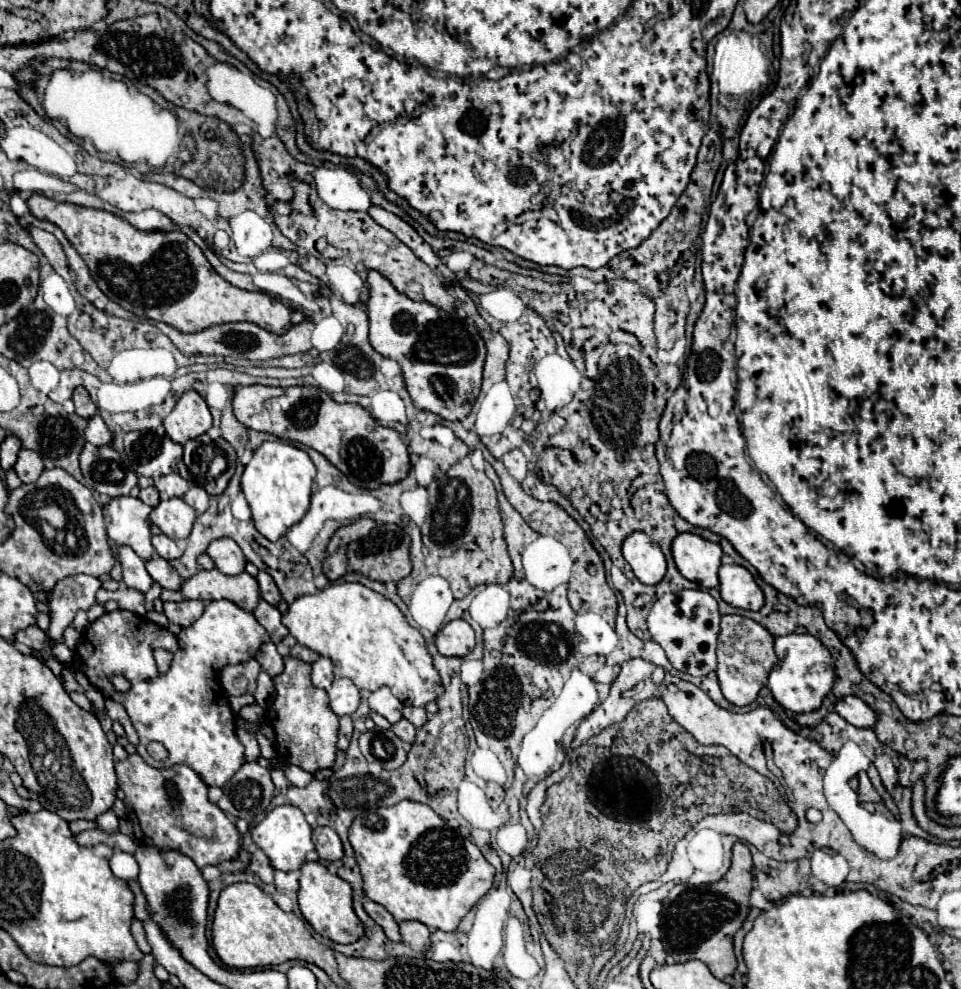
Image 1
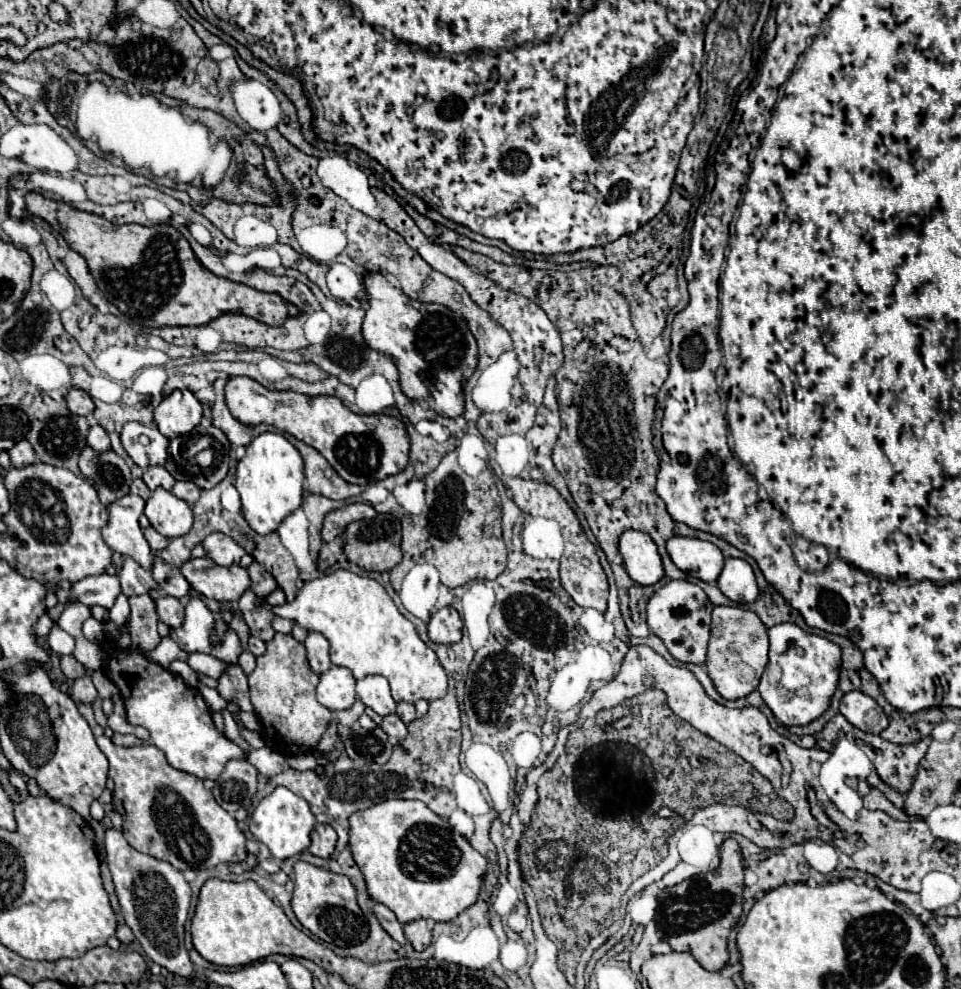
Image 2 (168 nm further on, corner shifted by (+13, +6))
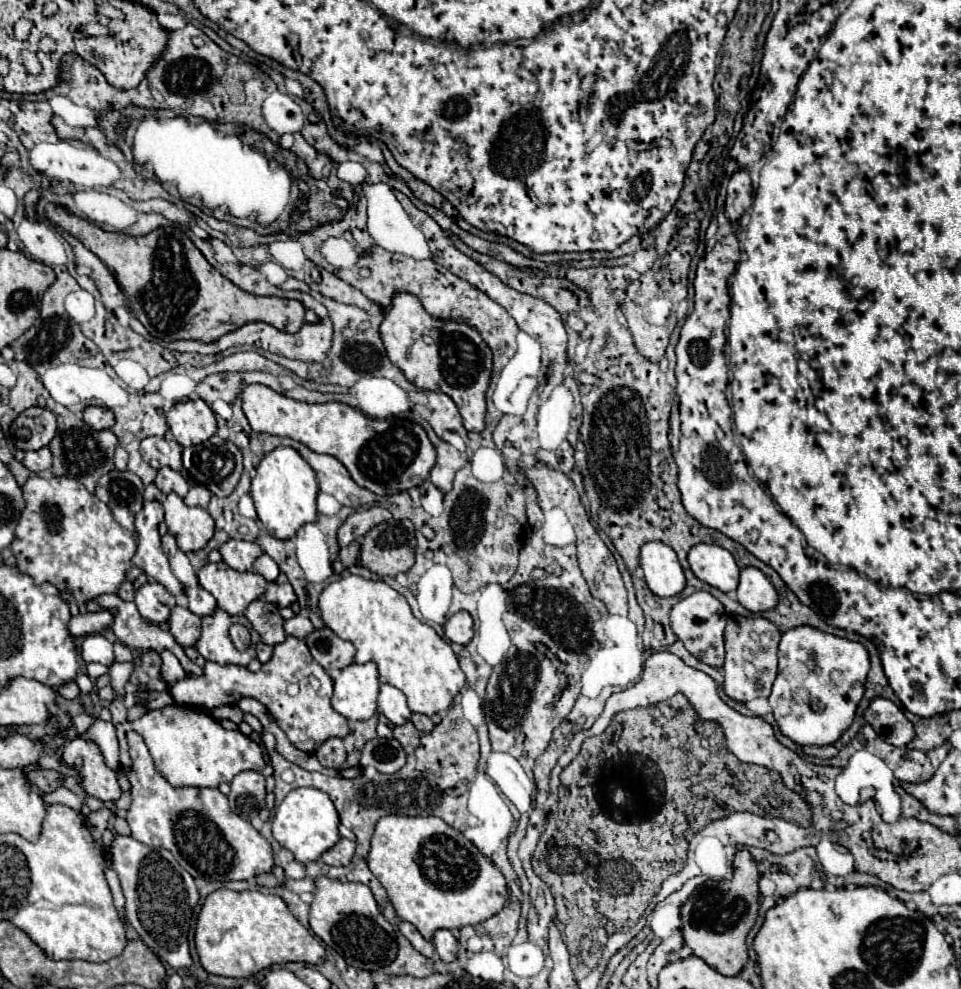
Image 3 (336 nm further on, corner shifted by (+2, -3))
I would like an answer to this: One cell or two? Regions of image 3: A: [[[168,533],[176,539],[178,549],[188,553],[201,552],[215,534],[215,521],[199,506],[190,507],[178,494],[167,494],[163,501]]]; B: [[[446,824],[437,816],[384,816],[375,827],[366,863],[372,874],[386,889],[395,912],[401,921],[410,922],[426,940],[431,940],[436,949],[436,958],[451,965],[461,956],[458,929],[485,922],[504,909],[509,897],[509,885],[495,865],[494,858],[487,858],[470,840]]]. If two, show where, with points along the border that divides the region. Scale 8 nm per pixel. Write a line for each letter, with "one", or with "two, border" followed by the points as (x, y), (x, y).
A: one
B: two, border (455, 931), (441, 928), (433, 934), (431, 939)

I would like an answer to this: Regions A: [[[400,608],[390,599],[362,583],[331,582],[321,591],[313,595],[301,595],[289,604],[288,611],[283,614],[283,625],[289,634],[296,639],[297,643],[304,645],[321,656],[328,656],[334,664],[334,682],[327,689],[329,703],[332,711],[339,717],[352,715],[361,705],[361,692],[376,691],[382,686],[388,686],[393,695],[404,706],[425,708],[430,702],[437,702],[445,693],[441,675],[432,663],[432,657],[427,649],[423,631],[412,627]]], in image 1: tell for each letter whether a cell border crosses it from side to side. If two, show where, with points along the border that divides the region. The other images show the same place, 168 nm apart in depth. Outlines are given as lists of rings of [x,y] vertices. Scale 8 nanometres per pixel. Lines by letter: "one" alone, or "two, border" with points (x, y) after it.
A: two, border (335, 678), (347, 677), (359, 690)

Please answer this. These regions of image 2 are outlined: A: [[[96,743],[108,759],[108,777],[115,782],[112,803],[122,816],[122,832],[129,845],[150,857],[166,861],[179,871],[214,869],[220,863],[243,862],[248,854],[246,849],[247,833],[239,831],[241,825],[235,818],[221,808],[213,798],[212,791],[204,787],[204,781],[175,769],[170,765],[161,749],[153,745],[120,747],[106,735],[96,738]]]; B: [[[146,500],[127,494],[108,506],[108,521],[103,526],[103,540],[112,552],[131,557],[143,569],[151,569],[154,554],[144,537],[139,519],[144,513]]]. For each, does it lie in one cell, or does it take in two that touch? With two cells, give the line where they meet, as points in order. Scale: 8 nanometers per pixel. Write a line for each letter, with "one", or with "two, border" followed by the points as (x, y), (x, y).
A: one
B: one

